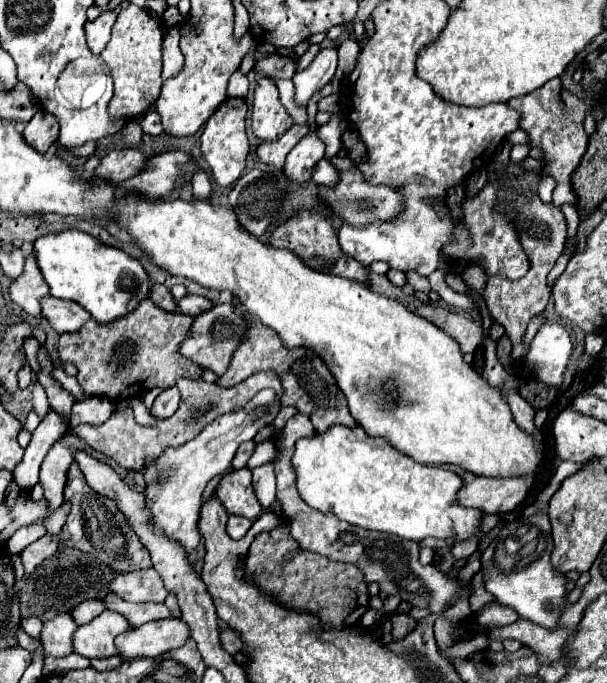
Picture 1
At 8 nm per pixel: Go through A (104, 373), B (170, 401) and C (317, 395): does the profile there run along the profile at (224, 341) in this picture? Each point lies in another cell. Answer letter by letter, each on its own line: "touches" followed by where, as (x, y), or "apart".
A: touches (185, 355)
B: apart
C: touches (239, 344)

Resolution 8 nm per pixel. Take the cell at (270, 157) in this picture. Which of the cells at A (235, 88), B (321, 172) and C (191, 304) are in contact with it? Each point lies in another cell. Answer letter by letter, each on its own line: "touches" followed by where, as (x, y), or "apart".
A: apart
B: apart
C: apart

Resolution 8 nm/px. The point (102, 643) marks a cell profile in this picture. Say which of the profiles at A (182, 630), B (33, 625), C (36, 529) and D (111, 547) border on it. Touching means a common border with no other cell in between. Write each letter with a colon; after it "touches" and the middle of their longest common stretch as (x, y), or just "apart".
A: touches (116, 637)
B: apart
C: apart
D: apart

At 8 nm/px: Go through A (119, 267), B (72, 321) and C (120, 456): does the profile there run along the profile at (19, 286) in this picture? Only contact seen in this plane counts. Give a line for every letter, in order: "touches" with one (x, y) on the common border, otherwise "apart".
A: touches (41, 273)
B: touches (39, 304)
C: apart

